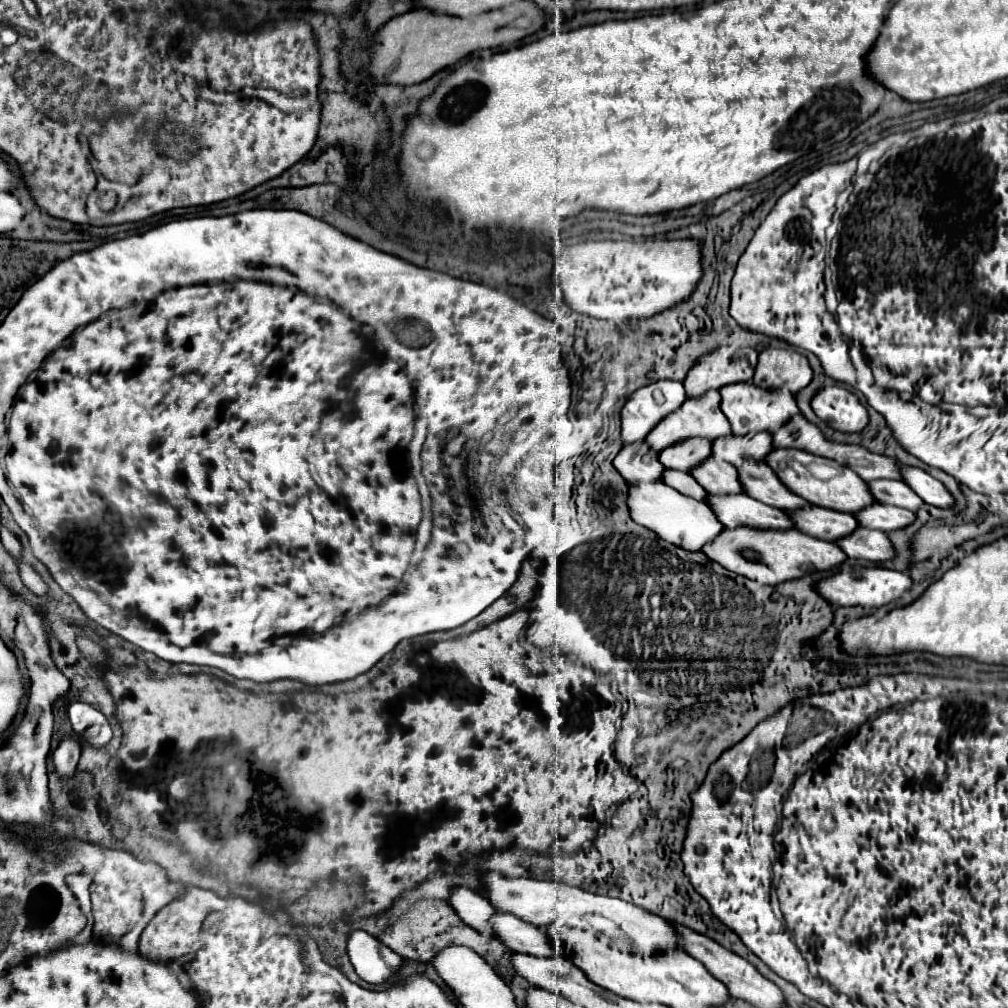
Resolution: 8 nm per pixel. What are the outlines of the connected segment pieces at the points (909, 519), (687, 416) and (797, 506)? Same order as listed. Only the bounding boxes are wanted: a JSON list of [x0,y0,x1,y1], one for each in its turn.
[[854,506,916,534],[646,392,732,452],[738,462,812,510]]

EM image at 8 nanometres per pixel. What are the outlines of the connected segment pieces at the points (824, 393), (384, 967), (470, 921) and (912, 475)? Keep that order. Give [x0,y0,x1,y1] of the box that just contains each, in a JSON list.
[[812,386,870,434],[348,930,404,984],[450,888,496,936],[902,466,956,508]]

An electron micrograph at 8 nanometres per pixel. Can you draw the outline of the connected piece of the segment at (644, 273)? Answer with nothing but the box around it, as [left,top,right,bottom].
[553,238,702,324]

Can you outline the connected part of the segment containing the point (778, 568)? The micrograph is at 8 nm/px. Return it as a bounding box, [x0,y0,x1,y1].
[702,530,846,586]

